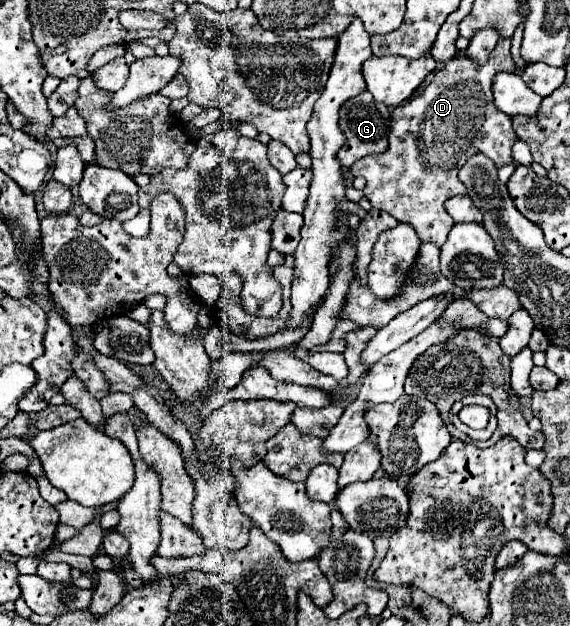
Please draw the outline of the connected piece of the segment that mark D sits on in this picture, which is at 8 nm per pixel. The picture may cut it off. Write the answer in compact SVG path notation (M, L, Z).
M498 40L496 48L490 52L490 58L486 66L474 66L470 58L456 56L450 62L444 64L442 70L434 72L432 80L424 88L424 92L410 102L404 102L402 106L394 108L392 112L392 128L390 128L390 146L382 154L372 154L364 156L354 162L350 172L354 176L364 176L366 178L366 188L364 196L370 200L372 208L384 210L390 216L394 216L398 222L408 222L416 228L418 236L422 242L434 242L442 246L446 242L446 236L450 228L454 226L454 220L450 214L446 214L444 202L452 196L466 194L464 184L458 180L458 170L464 166L464 162L478 154L484 152L488 158L496 162L496 166L504 166L512 162L510 148L516 142L516 134L512 130L512 118L508 114L502 114L492 100L492 78L498 72L518 72L518 68L512 62L510 56L510 40Z

